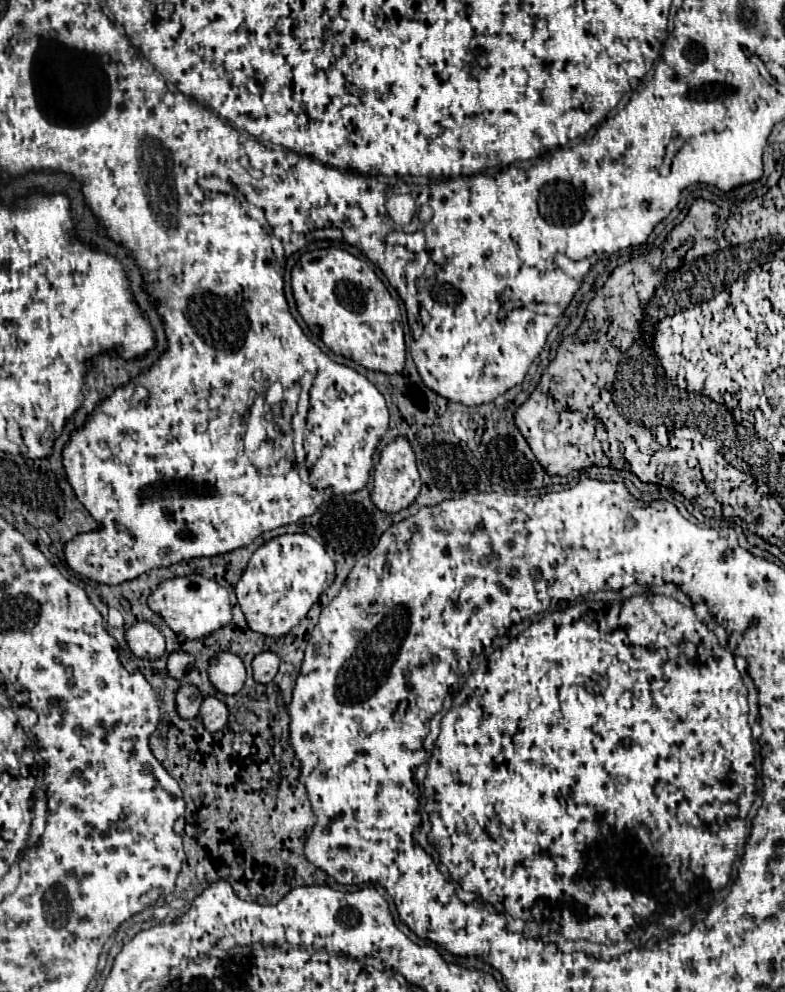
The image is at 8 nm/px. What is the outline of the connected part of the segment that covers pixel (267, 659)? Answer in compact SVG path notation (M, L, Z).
M262 651L260 655L256 655L252 661L254 681L256 683L270 683L274 679L274 675L278 673L278 665L280 665L280 659L272 651Z

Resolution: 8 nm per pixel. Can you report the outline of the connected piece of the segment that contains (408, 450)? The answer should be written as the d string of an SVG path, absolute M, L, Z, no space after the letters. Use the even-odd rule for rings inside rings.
M398 437L394 443L386 445L382 449L380 461L374 469L374 491L372 491L372 503L386 513L398 513L400 509L406 509L408 505L412 505L412 501L418 495L418 487L420 487L420 475L416 469L416 461L414 461L414 453L410 443L404 437Z

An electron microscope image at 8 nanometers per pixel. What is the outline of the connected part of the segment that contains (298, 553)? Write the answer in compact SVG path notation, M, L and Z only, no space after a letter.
M288 533L266 541L254 551L236 583L235 592L252 631L282 637L306 617L310 607L332 583L334 561L327 550L306 533Z

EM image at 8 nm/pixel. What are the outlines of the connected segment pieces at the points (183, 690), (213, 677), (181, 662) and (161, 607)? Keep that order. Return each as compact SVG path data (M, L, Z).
M184 685L178 689L178 695L176 695L176 711L182 719L194 719L200 711L200 705L202 705L202 695L196 687L192 685Z
M218 653L208 665L210 683L224 695L234 695L242 689L246 681L246 669L238 655Z
M172 653L168 657L168 675L174 679L182 679L194 665L194 657L188 653Z
M198 573L188 575L188 577L166 579L158 583L154 593L148 597L148 605L152 611L156 611L164 619L164 623L176 635L182 635L188 639L204 639L232 621L232 605L228 601L226 587Z

